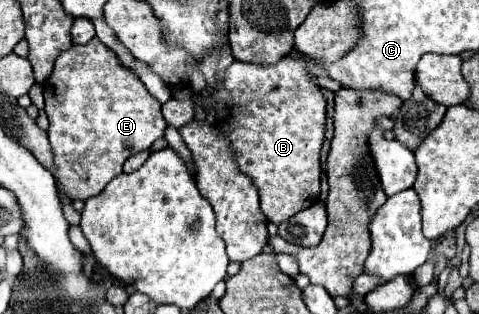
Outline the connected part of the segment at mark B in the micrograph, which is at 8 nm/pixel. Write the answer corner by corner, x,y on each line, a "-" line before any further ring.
293,51
287,57
283,57
281,61
277,61
275,65
255,65
255,63
241,63
241,61
231,63
227,67
227,73
223,75
221,83
217,83
217,87
207,97
201,97
201,107
203,109
211,109
215,113
215,127
231,141
231,151
235,155
239,171
253,179
255,187
259,189
261,211
267,215
267,219
271,223
279,225
281,221
287,221
295,213
299,213
299,211
303,211
309,205
319,201
319,193
321,193
321,149
323,149
323,141
325,141
325,113
327,113
325,109
327,109
327,101
325,101
325,97
321,93
321,87
315,83
315,77
309,73
309,61
303,55
295,55
295,51

